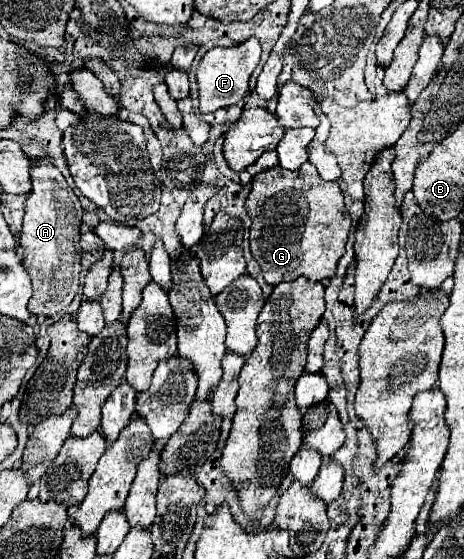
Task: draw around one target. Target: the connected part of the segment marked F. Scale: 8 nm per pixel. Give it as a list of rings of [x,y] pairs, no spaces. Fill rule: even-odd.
[[[248,38],[242,44],[230,48],[212,48],[204,54],[198,64],[196,80],[198,80],[198,108],[202,114],[214,112],[218,108],[228,108],[238,104],[248,92],[248,80],[254,68],[260,62],[260,44],[256,38]]]

